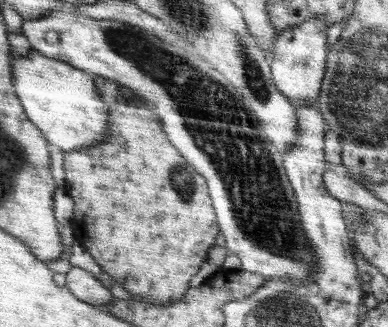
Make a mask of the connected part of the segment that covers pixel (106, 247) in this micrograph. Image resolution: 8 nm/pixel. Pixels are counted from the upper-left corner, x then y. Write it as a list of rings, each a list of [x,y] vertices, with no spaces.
[[[124,97],[122,102],[112,106],[108,125],[110,133],[105,141],[64,154],[66,189],[75,204],[71,226],[74,237],[104,272],[127,289],[132,300],[136,298],[156,306],[178,303],[190,288],[192,276],[198,272],[198,266],[204,264],[208,250],[218,236],[216,214],[208,196],[206,180],[171,144],[162,124],[148,110],[142,97]]]

